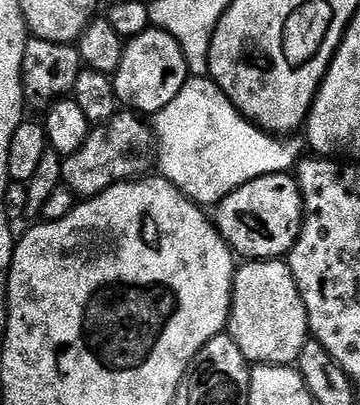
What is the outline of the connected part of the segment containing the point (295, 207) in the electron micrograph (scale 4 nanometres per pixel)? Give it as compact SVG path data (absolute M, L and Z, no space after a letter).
M289 172L264 175L232 191L218 202L216 212L218 231L239 258L282 259L289 254L302 230L302 189Z

